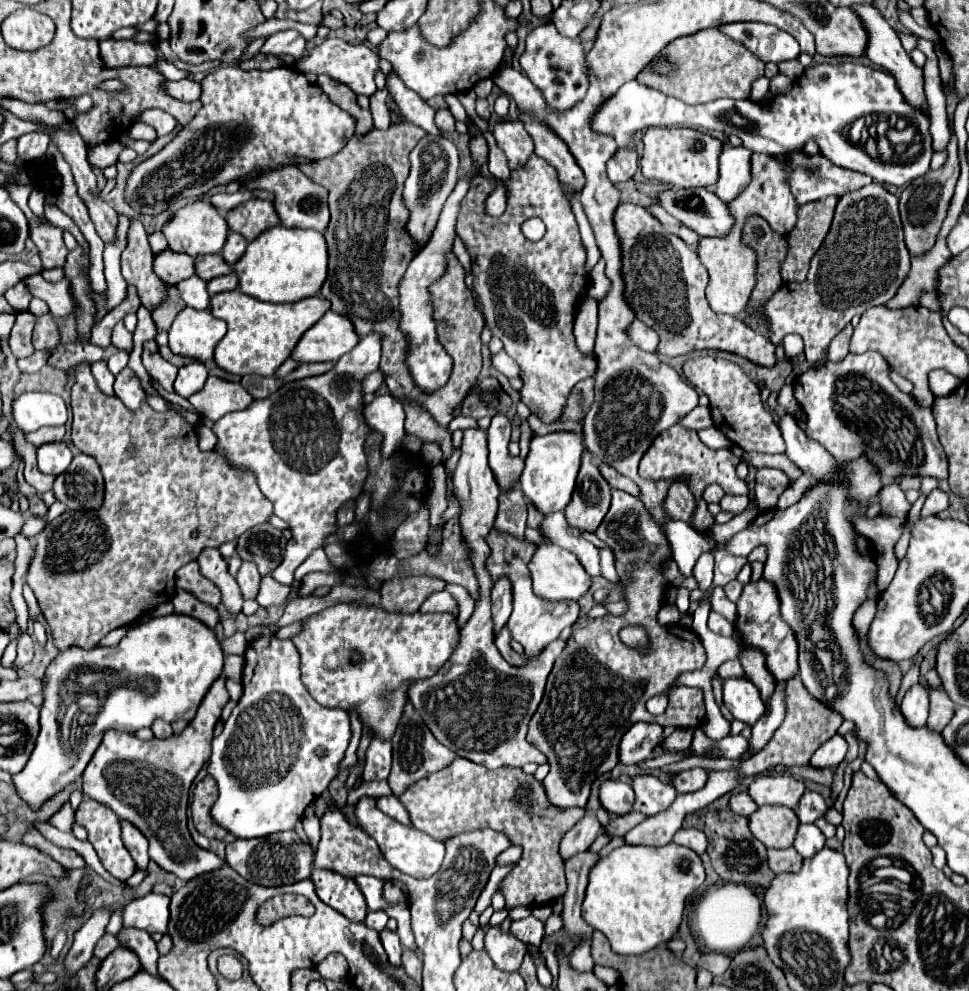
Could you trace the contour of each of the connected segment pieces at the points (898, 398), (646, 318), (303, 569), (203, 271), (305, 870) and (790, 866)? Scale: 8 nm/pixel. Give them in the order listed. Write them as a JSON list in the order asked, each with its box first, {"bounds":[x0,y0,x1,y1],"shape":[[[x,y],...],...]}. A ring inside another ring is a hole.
[{"bounds":[794,352,948,482],"shape":[[[878,352],[864,354],[848,354],[842,362],[828,362],[820,370],[810,370],[796,378],[794,382],[794,398],[802,406],[806,414],[806,434],[820,442],[840,464],[852,462],[856,458],[868,458],[882,476],[884,482],[900,476],[932,476],[936,480],[948,478],[948,460],[944,448],[938,442],[936,424],[932,418],[932,410],[924,408],[916,402],[914,396],[904,394],[890,380],[890,366]]]},{"bounds":[616,204,776,368],"shape":[[[620,204],[616,208],[616,236],[620,238],[620,254],[622,254],[622,278],[624,278],[624,298],[634,308],[638,320],[646,326],[652,326],[660,336],[660,344],[656,348],[658,356],[682,356],[694,350],[726,350],[748,358],[756,366],[772,368],[776,366],[774,344],[768,342],[762,334],[744,326],[736,316],[724,316],[710,310],[704,288],[708,284],[708,272],[700,264],[698,254],[686,246],[678,236],[670,234],[646,208],[636,204]]]},{"bounds":[294,548,338,581],"shape":[[[323,548],[314,550],[312,554],[304,561],[294,572],[294,580],[301,581],[302,577],[314,571],[337,572],[338,569],[333,567]]]},{"bounds":[196,254,232,282],"shape":[[[220,254],[196,258],[196,276],[200,276],[206,282],[212,280],[212,278],[216,278],[216,276],[230,274],[230,272],[232,272],[232,268],[222,260]]]},{"bounds":[226,832,312,886],"shape":[[[280,832],[252,840],[234,840],[226,846],[226,862],[242,878],[248,878],[248,882],[256,882],[260,886],[284,886],[310,878],[312,860],[312,848],[302,842],[296,832]]]},{"bounds":[768,848,802,874],"shape":[[[794,848],[784,850],[768,850],[768,866],[774,874],[780,872],[798,872],[802,866],[802,856]]]}]

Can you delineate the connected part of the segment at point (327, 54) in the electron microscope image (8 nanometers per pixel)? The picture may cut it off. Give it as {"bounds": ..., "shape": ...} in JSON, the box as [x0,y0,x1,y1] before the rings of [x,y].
{"bounds":[298,38,378,96],"shape":[[[328,38],[320,46],[314,48],[314,52],[308,58],[302,58],[298,62],[298,68],[302,72],[312,72],[312,74],[328,74],[340,82],[346,82],[356,94],[372,96],[376,92],[374,84],[374,72],[378,70],[378,54],[376,50],[368,48],[366,44],[348,44],[338,38]]]}

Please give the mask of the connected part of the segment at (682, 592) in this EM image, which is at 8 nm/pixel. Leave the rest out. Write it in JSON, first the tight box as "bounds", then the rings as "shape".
{"bounds":[675,586,690,614],"shape":[[[677,586],[677,597],[675,605],[681,614],[685,614],[690,606],[690,592],[684,587]]]}

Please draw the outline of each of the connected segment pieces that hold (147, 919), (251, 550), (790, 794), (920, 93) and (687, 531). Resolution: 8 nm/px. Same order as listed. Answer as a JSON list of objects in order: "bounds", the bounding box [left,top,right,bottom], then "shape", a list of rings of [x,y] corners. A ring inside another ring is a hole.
[{"bounds":[122,894,170,934],"shape":[[[148,894],[124,906],[122,910],[122,928],[148,930],[148,934],[160,932],[166,934],[168,926],[168,904],[170,898],[164,894]]]},{"bounds":[236,524,286,576],"shape":[[[258,524],[238,538],[236,552],[242,560],[256,562],[262,576],[270,574],[284,558],[286,538],[270,524]]]},{"bounds":[748,774,804,808],"shape":[[[784,774],[784,776],[760,776],[748,786],[748,794],[752,800],[762,804],[782,804],[788,808],[796,808],[798,800],[804,794],[804,782]]]},{"bounds":[852,4,928,110],"shape":[[[860,4],[860,6],[852,6],[852,8],[856,10],[856,14],[860,14],[860,20],[864,22],[864,30],[868,30],[866,56],[868,56],[874,64],[882,66],[884,70],[888,70],[888,72],[896,78],[900,92],[906,96],[906,100],[908,100],[910,104],[920,106],[920,108],[926,110],[928,104],[926,104],[926,96],[924,96],[922,68],[918,68],[918,66],[910,60],[910,56],[908,56],[908,52],[904,50],[904,46],[902,46],[898,34],[892,30],[892,26],[882,18],[882,14],[880,14],[872,4]]]},{"bounds":[664,518,714,578],"shape":[[[664,518],[664,532],[672,546],[672,558],[684,578],[692,576],[692,566],[696,564],[700,554],[714,548],[710,536],[706,538],[694,532],[686,522],[674,518]]]}]

